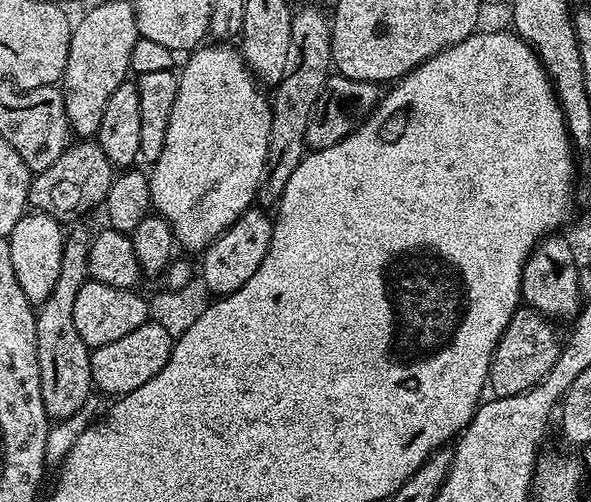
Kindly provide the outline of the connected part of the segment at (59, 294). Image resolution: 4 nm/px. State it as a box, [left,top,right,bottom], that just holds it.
[36,231,94,420]

